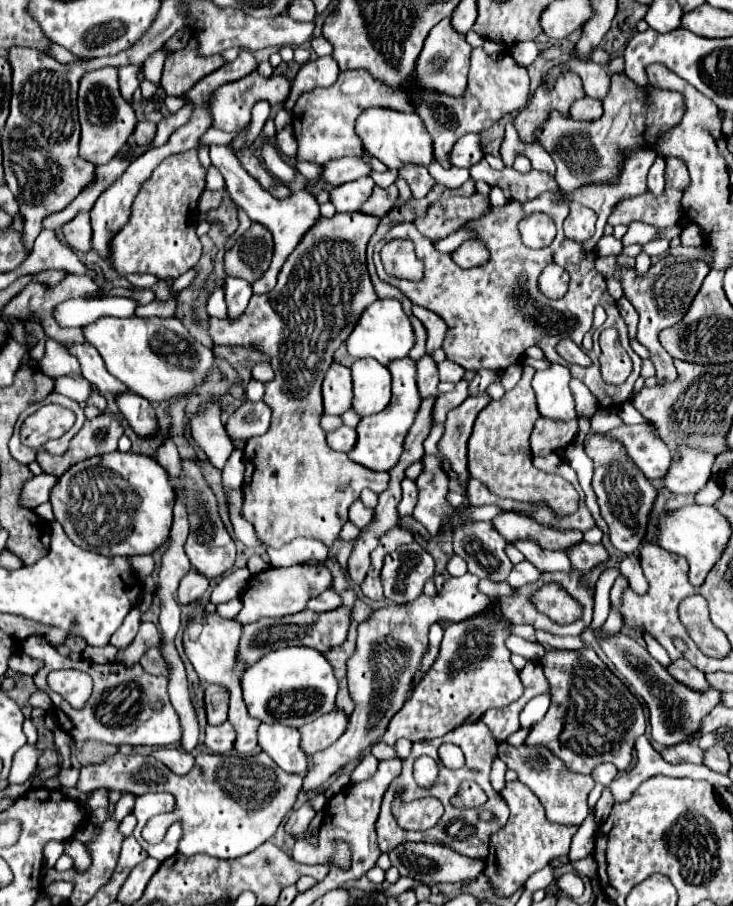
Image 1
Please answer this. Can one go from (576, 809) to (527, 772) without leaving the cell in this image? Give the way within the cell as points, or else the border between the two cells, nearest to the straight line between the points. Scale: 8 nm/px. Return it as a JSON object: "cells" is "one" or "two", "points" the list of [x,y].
{"cells":"one","points":[[554,791]]}

